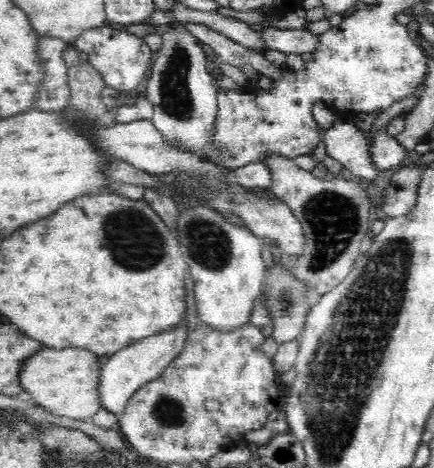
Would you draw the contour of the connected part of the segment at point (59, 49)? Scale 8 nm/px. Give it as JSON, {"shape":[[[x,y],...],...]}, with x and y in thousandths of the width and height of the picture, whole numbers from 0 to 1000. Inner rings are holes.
{"shape":[[[129,79],[85,83],[81,115],[92,135],[99,167],[81,192],[71,231],[88,239],[129,239],[161,229],[164,201],[154,177],[154,139],[145,113],[157,90]]]}

